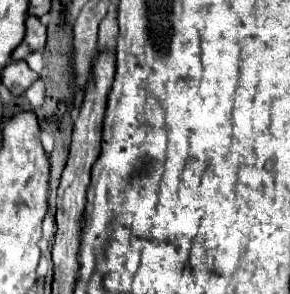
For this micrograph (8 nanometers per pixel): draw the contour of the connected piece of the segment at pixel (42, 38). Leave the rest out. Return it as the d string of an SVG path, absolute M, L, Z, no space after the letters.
M28 16L28 20L26 20L26 38L24 38L24 42L30 46L32 52L44 48L44 42L46 42L46 26L40 22L40 18Z

